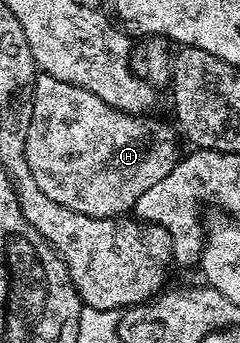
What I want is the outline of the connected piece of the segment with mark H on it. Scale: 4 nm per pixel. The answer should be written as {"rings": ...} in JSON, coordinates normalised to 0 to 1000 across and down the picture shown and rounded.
{"rings":[[[154,216],[142,341],[125,341],[125,399],[108,399],[108,469],[125,469],[125,504],[158,551],[208,586],[242,586],[242,598],[358,633],[529,630],[575,574],[625,539],[675,528],[758,452],[721,362],[633,341],[617,329],[550,335],[496,324],[325,248]]]}

